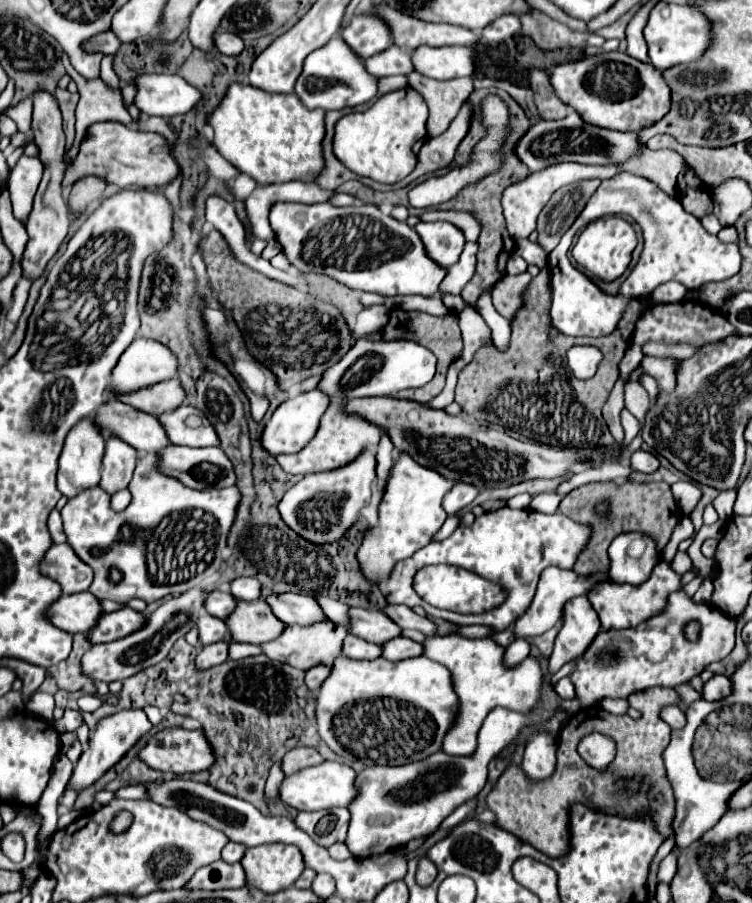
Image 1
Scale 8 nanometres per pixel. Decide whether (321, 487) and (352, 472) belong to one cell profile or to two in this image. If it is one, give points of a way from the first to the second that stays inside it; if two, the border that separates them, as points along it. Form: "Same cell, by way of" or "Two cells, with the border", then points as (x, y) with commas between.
Same cell, by way of (336, 477)

